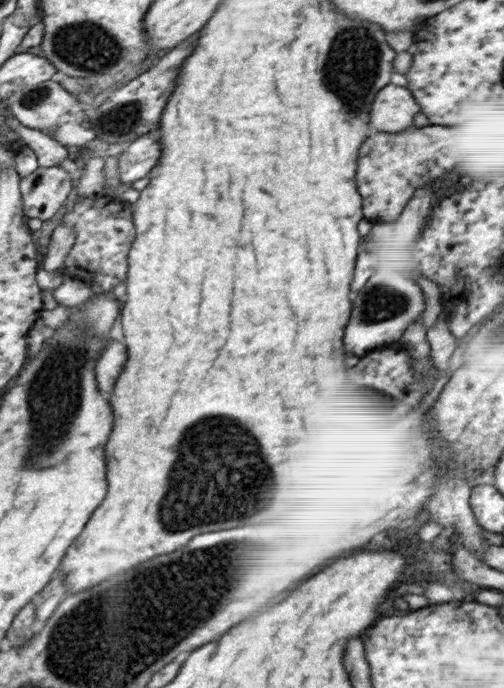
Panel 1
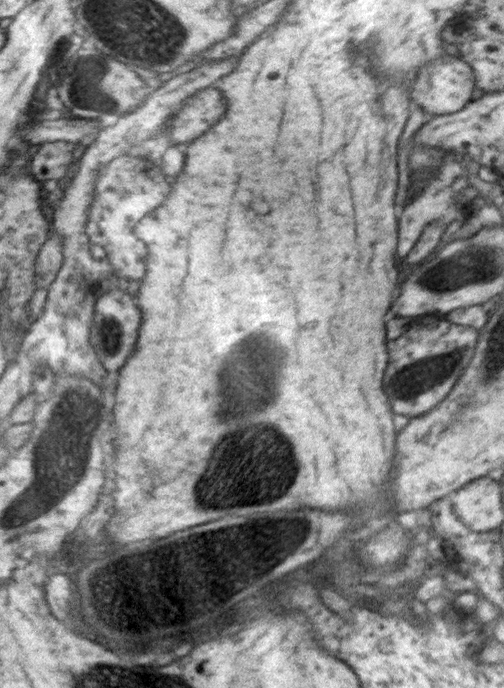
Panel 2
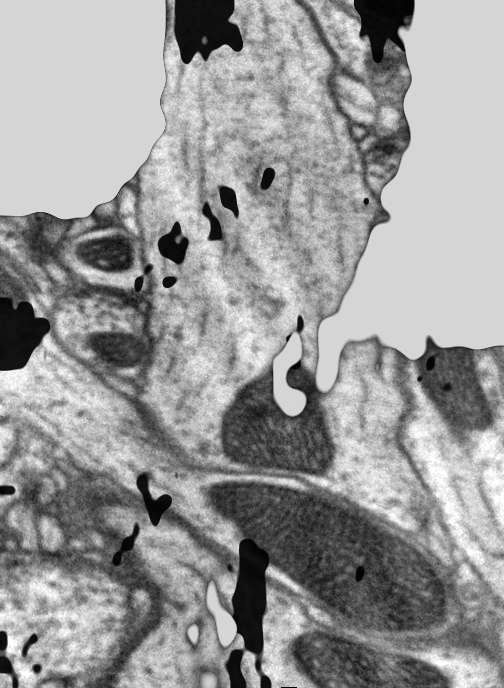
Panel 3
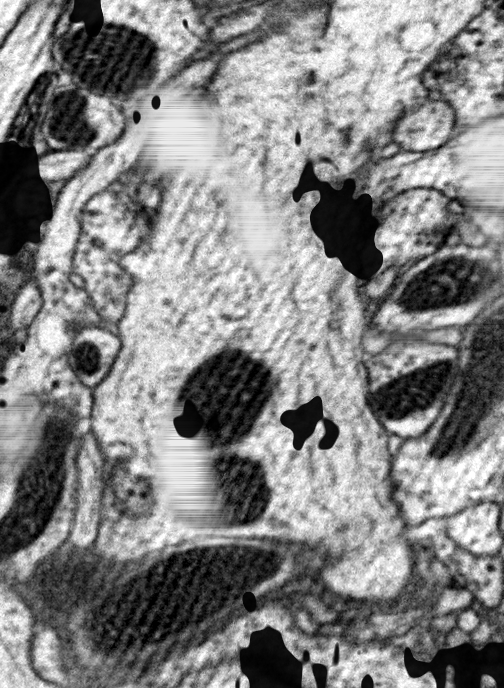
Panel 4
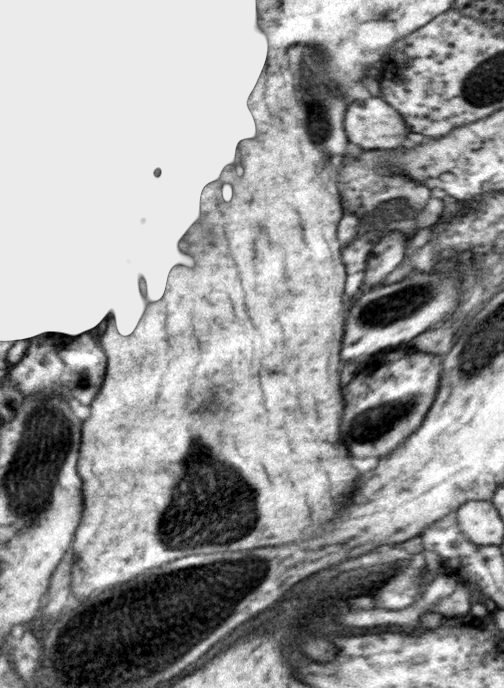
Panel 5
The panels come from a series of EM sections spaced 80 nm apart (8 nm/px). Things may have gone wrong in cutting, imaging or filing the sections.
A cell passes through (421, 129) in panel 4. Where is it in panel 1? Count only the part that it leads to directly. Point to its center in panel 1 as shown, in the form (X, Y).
(393, 111)

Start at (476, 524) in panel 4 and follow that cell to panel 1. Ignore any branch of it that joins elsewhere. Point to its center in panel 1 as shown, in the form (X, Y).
(492, 511)

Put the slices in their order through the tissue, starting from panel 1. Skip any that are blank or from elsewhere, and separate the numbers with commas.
1, 3, 5, 2, 4

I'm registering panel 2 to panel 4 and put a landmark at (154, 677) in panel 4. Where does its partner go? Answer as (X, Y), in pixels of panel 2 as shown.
(163, 651)

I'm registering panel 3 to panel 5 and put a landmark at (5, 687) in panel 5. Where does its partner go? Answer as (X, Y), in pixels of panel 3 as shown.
(481, 622)

